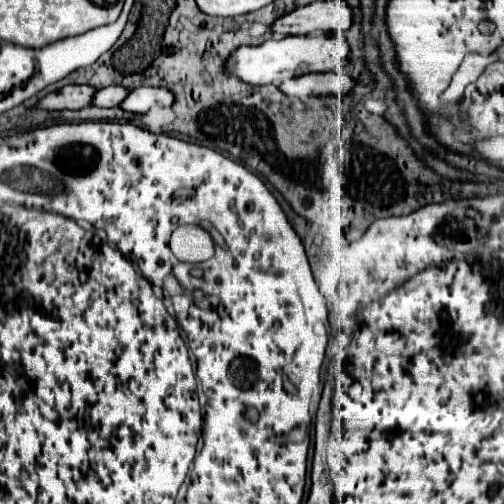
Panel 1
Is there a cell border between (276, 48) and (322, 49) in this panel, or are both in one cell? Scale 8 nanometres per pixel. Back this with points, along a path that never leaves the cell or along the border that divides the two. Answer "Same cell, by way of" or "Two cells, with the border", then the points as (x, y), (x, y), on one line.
Same cell, by way of (303, 55)

